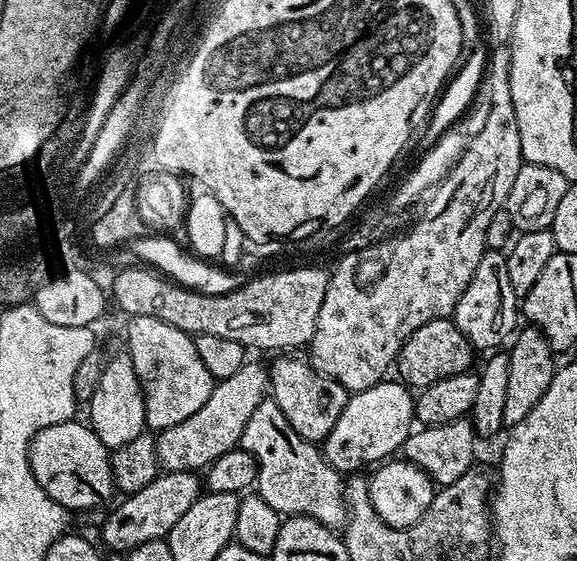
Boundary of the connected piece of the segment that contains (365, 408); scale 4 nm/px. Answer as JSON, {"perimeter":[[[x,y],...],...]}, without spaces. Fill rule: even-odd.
{"perimeter":[[[384,380],[363,392],[352,393],[343,414],[331,430],[331,434],[323,442],[325,458],[337,472],[342,474],[353,474],[363,470],[361,468],[382,463],[385,459],[392,457],[400,451],[415,426],[416,403],[414,393],[409,386],[402,381]]]}

